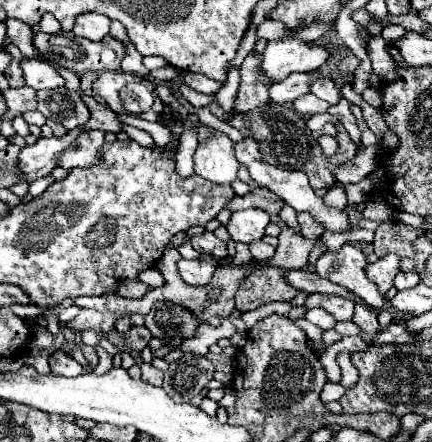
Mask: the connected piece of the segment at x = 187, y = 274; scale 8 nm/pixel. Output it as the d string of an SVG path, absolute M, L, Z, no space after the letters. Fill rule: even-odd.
M215 257L195 259L195 261L185 261L185 259L179 261L181 279L183 279L187 285L195 285L195 287L207 285L207 283L211 281L215 269L217 269L217 259L215 259Z

